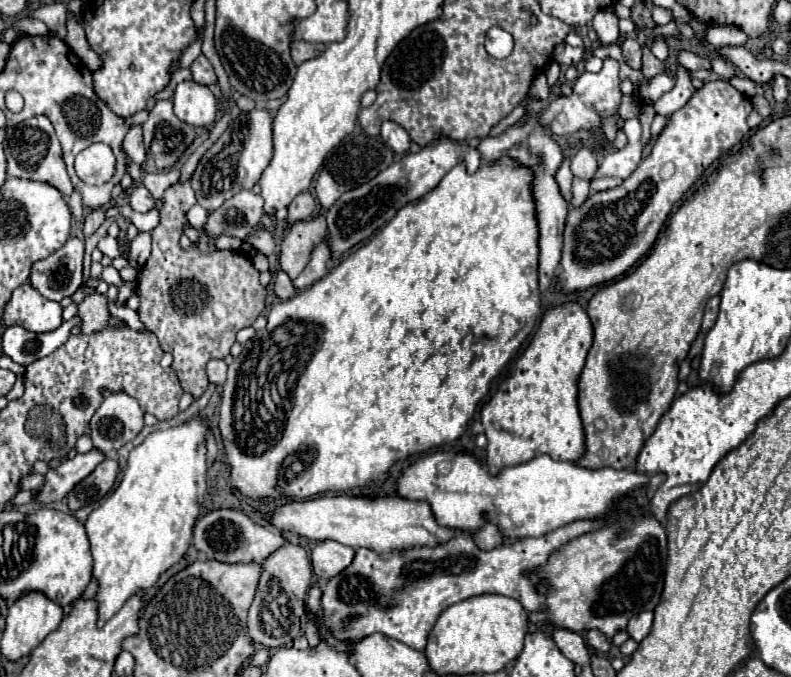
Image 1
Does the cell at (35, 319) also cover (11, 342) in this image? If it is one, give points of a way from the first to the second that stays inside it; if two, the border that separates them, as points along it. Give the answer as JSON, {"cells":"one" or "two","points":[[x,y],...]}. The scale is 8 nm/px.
{"cells":"two","points":[[7,328],[19,325],[34,333],[47,333],[57,329],[63,321]]}

